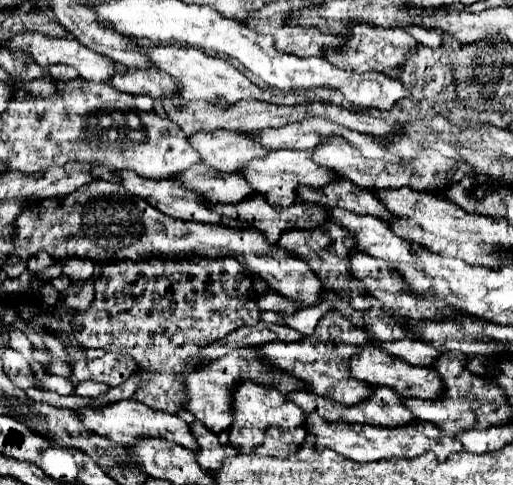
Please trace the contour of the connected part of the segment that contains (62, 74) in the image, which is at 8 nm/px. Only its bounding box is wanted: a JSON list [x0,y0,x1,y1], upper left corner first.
[49,66,79,80]

